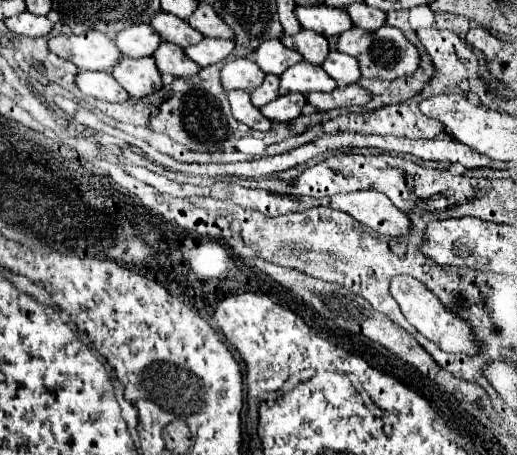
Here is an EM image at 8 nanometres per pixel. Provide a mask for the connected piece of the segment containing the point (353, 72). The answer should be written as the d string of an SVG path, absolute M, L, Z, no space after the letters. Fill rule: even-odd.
M330 52L326 56L326 60L322 62L324 72L336 80L338 86L346 86L346 84L354 84L360 78L360 68L358 62L342 52Z

